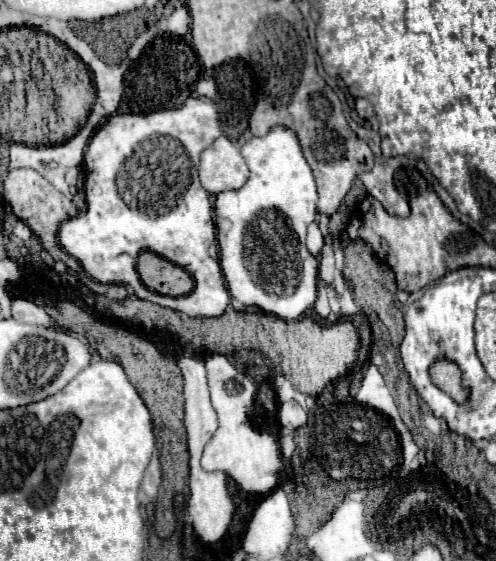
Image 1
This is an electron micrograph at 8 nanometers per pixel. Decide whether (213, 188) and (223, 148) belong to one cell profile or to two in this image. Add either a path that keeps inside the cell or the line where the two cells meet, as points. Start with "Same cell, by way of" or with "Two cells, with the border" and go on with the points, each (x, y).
Same cell, by way of (222, 168)

